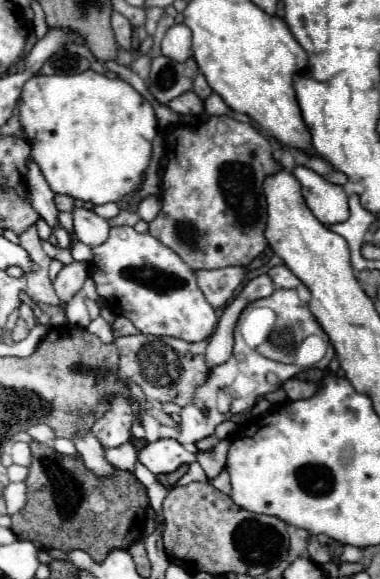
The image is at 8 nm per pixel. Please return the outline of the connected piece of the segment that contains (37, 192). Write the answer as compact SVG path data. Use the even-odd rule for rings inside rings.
M29 158L27 162L27 186L29 186L29 196L31 196L31 206L39 212L41 218L47 220L49 226L57 226L59 220L57 220L57 214L59 210L55 208L55 202L53 202L53 190L49 188L47 180L43 178L39 166L35 164L33 158Z

